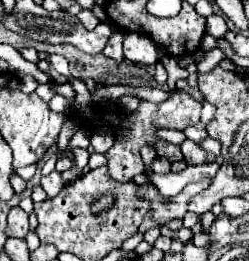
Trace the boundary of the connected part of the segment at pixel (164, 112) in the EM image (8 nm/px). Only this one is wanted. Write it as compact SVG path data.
M172 91L172 95L162 101L162 103L148 103L148 101L140 101L140 107L136 109L136 113L132 115L112 115L112 113L104 113L100 111L100 119L98 121L90 121L90 125L96 127L112 127L116 131L116 143L104 153L108 159L108 171L112 175L112 179L116 181L130 181L134 175L144 171L144 163L140 157L140 147L142 145L154 145L158 141L158 137L154 135L160 127L162 129L186 129L188 125L196 125L200 121L200 109L202 103L196 101L194 97L190 97L184 91Z

